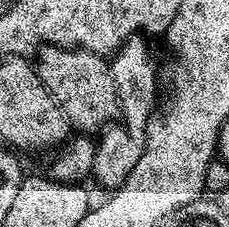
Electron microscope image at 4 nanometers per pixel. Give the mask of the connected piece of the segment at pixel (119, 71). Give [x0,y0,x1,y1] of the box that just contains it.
[91,36,158,188]

